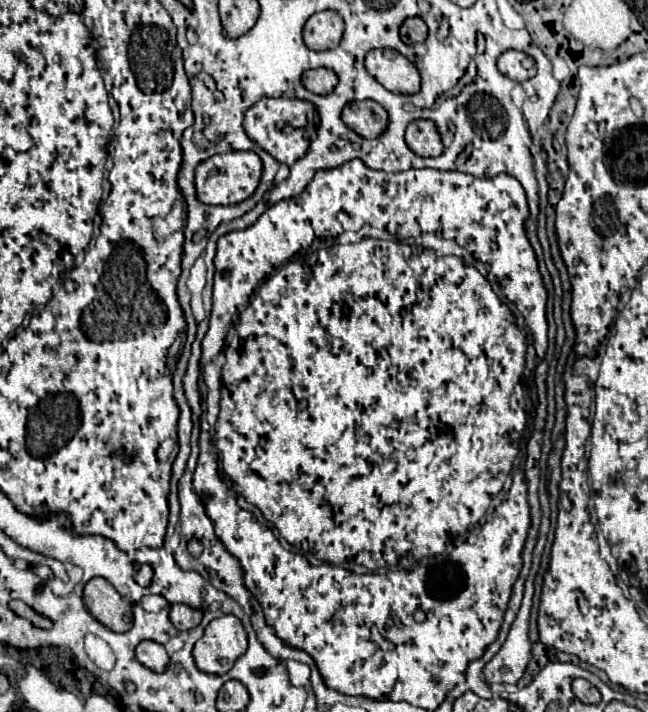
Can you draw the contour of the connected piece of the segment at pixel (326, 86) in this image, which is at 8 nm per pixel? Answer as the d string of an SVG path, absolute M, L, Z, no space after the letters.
M322 67L322 69L308 69L308 71L302 73L302 85L308 91L316 93L316 95L328 95L330 91L334 91L336 83L338 83L336 73L332 69L326 69L326 67Z

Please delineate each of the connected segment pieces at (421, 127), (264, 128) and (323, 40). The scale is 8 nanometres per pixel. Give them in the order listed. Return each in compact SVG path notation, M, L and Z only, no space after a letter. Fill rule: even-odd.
M416 119L406 127L406 145L420 157L438 157L444 151L440 133L428 119Z
M264 97L244 113L244 131L254 143L258 143L266 153L270 153L278 163L292 165L294 161L304 157L310 147L310 139L304 137L304 127L308 125L308 113L316 113L316 107L310 101L288 99L288 97L278 97L278 99ZM278 119L286 119L288 125L284 129L276 129L274 123L278 123Z
M336 11L314 13L304 25L304 43L312 51L338 47L344 33L344 21Z

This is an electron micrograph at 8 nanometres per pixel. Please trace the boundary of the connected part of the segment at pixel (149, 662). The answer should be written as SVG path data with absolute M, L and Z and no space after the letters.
M142 641L136 647L136 659L144 667L148 667L156 673L162 673L168 667L168 653L166 653L164 645L160 645L156 641Z

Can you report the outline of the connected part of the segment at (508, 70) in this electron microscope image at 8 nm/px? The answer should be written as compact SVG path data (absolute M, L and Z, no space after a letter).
M512 49L504 51L498 57L498 69L500 69L502 75L510 77L512 81L522 83L522 81L526 81L526 79L536 75L536 67L524 67L522 65L524 59L528 59L528 55L522 53L522 51L512 51Z

